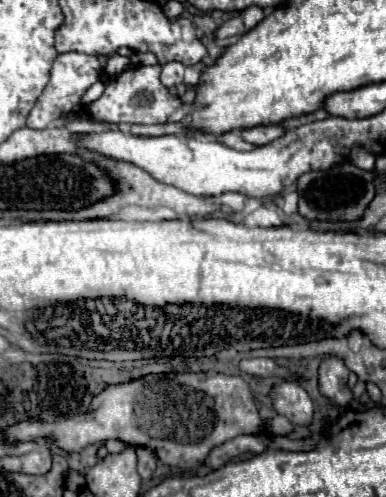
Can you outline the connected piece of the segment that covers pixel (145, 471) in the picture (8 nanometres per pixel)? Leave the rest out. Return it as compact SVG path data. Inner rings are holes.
M138 448L138 472L142 480L150 480L154 470L156 470L156 456L148 448Z

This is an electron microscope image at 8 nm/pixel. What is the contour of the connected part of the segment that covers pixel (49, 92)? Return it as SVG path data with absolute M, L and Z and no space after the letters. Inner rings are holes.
M68 52L60 54L50 70L50 82L44 88L42 96L38 98L36 106L32 108L26 126L28 128L46 128L54 118L58 118L64 112L74 112L82 106L82 96L84 92L100 78L100 64L96 56L88 54L78 54L78 52Z

